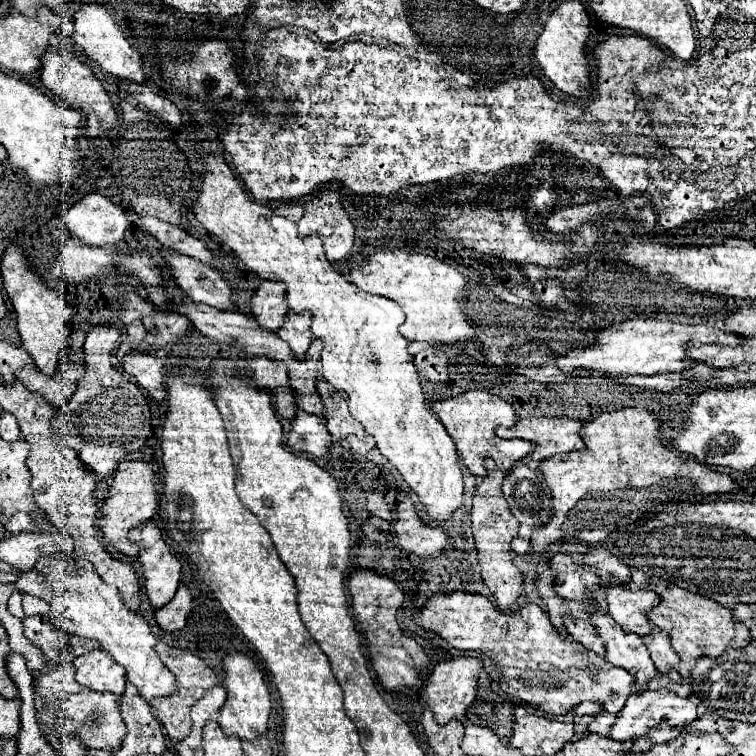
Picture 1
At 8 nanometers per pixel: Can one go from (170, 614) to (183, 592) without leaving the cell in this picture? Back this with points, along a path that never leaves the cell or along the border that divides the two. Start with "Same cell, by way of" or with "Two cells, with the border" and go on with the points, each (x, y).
Same cell, by way of (170, 613)

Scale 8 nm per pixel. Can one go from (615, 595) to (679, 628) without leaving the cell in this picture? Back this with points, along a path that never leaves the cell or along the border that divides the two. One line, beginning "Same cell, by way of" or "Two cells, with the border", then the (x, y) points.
Two cells, with the border (624, 584), (631, 591), (644, 589), (659, 594), (659, 604), (650, 611), (647, 611), (646, 614), (652, 626)

